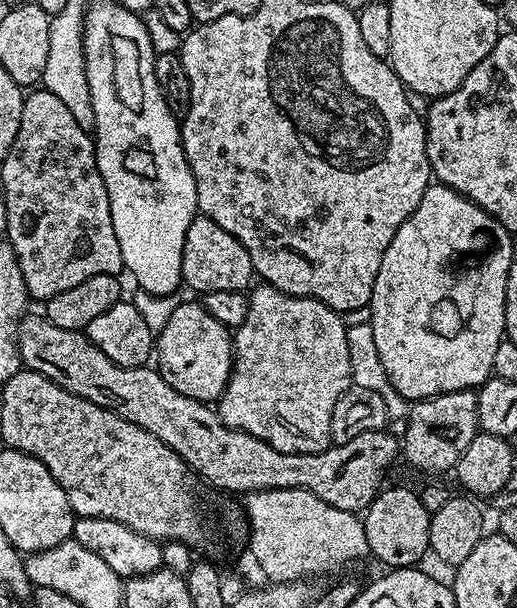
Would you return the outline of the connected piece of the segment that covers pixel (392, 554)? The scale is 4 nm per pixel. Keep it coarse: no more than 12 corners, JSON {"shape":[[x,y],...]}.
{"shape":[[384,488],[361,520],[367,552],[391,569],[428,556],[431,512]]}

